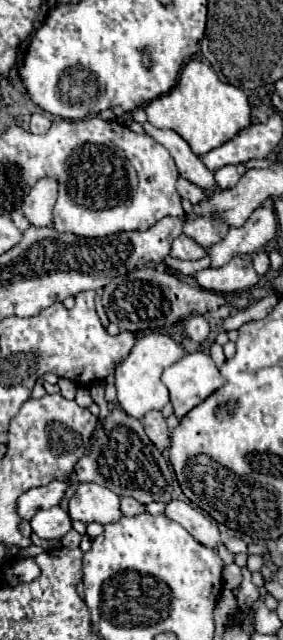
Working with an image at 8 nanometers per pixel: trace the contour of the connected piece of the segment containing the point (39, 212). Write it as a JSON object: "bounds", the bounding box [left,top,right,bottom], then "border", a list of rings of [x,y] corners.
{"bounds":[22,176,58,226],"border":[[[44,176],[38,180],[22,202],[22,212],[34,226],[52,224],[52,208],[58,196],[58,180],[54,176]]]}

